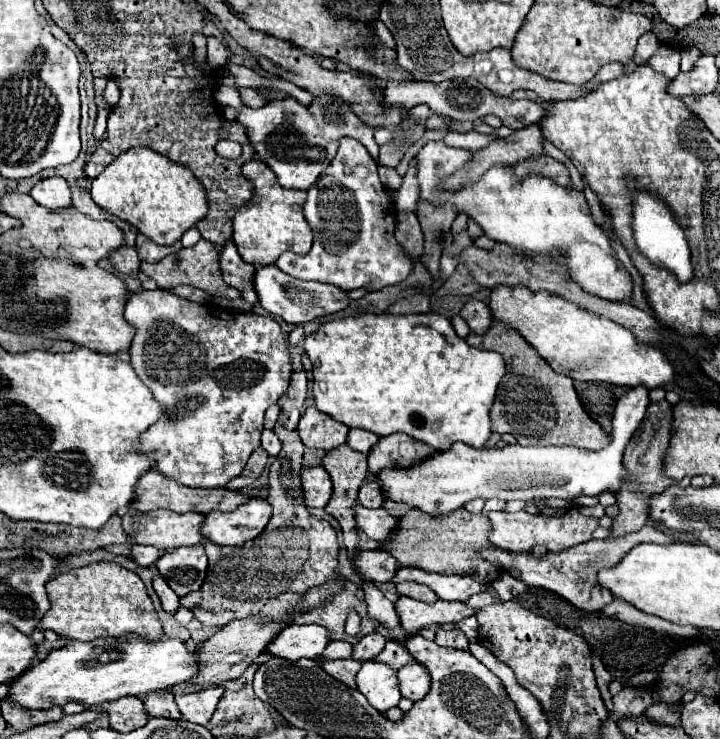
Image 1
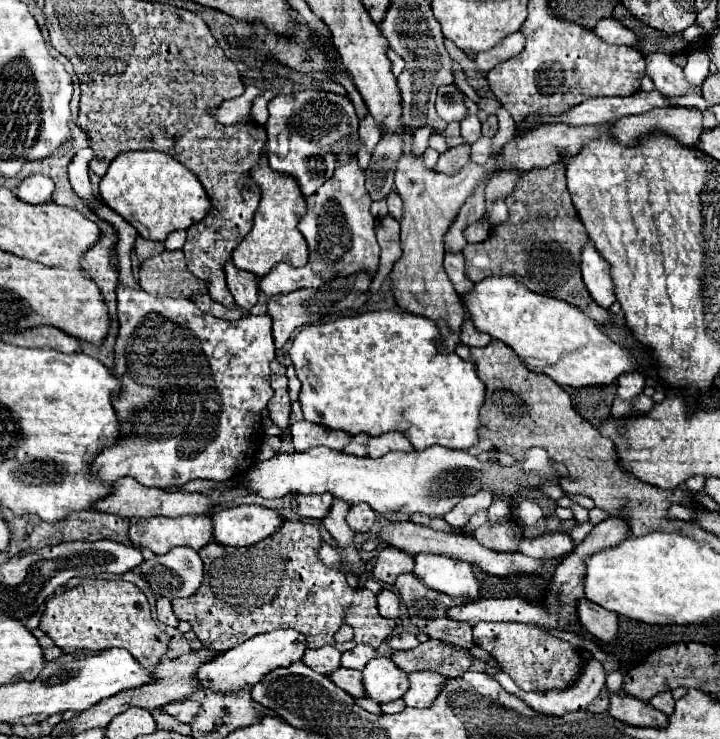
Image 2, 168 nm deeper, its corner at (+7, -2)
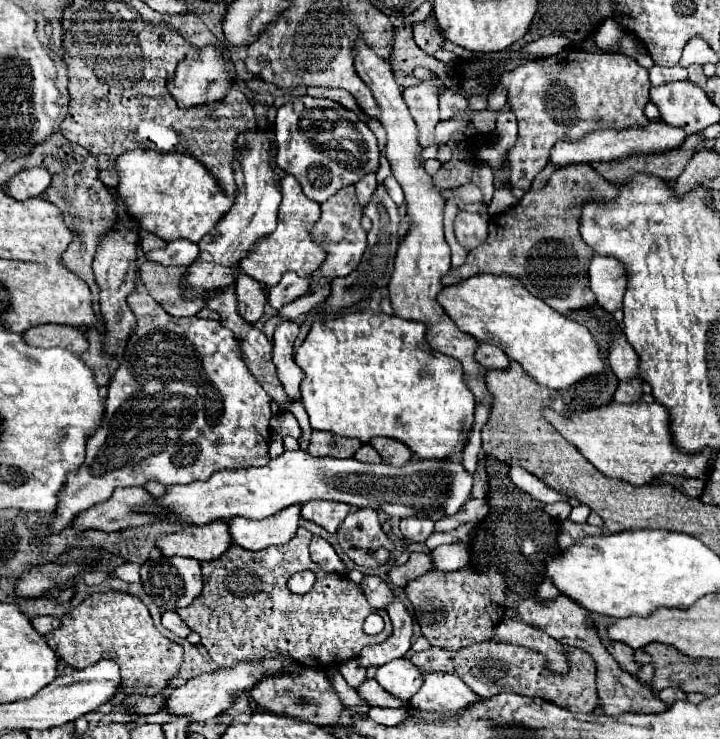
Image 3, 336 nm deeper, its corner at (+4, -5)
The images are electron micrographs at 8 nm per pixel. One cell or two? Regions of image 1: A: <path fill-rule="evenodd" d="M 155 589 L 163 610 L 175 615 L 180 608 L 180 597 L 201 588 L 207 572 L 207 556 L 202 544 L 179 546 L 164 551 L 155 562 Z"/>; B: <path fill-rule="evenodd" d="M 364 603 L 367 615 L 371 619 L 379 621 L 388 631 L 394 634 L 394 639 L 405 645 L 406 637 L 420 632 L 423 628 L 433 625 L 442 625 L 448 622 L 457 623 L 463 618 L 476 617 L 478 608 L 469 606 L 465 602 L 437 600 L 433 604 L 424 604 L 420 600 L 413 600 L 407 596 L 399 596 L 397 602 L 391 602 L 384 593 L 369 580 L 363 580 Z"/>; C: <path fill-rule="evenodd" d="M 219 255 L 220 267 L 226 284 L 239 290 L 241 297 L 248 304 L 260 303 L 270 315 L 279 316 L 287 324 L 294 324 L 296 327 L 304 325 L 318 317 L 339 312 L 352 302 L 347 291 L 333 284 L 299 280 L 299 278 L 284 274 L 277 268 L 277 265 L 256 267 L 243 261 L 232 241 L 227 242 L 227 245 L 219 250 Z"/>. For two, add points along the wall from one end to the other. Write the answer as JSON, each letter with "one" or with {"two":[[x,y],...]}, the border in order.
{"A":{"two":[[157,573],[168,585],[180,596]]},"B":{"two":[[394,603],[392,606],[398,622],[407,635]]},"C":{"two":[[256,267],[253,284],[259,302]]}}

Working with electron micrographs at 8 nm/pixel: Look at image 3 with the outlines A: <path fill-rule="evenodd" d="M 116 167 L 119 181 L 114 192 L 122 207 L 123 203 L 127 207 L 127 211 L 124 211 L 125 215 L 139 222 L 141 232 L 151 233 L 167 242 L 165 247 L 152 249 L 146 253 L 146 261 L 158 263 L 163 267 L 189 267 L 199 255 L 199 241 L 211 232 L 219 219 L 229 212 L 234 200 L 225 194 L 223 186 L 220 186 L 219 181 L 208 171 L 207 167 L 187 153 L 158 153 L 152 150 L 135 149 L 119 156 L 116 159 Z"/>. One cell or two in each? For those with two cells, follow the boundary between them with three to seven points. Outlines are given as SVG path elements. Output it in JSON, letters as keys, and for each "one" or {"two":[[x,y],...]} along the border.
{"A":{"two":[[167,242],[176,238],[186,238],[197,244]]}}

